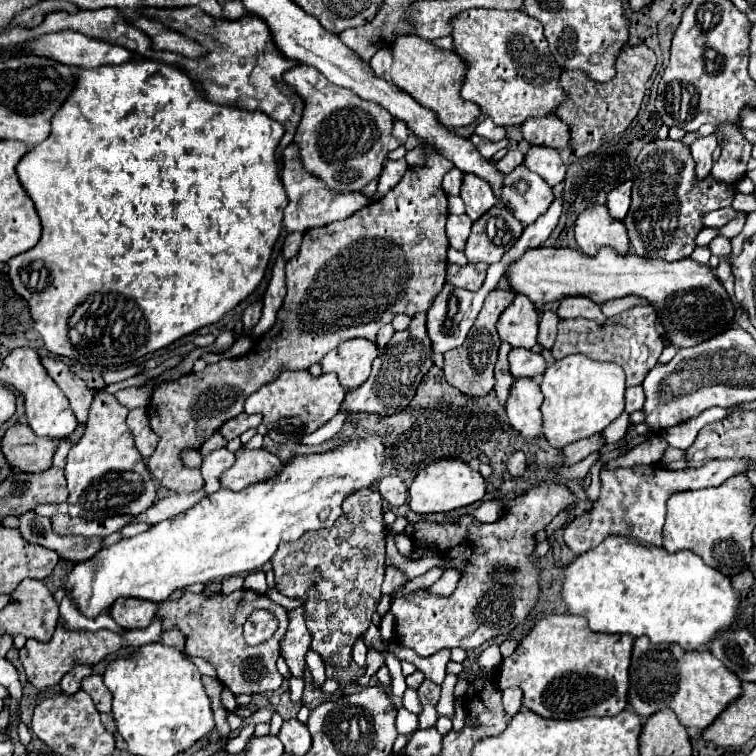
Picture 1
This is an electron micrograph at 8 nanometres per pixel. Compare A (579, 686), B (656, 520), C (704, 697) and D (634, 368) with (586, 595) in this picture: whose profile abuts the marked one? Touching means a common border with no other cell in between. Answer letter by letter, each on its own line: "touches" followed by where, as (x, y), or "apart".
A: touches (598, 631)
B: touches (624, 536)
C: touches (670, 642)
D: apart

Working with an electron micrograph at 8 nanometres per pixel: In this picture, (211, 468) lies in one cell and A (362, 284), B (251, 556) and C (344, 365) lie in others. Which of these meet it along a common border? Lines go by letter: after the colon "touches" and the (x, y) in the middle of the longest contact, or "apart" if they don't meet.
A: touches (202, 478)
B: touches (214, 492)
C: apart

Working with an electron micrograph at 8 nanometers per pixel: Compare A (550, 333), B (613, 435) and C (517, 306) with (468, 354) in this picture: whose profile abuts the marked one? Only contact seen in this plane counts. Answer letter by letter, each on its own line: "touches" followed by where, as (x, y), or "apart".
A: apart
B: apart
C: touches (500, 315)

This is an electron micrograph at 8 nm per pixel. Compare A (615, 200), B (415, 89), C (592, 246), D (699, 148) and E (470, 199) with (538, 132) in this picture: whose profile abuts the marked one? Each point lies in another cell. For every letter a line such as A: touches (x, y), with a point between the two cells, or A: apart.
A: apart
B: apart
C: apart
D: apart
E: apart

